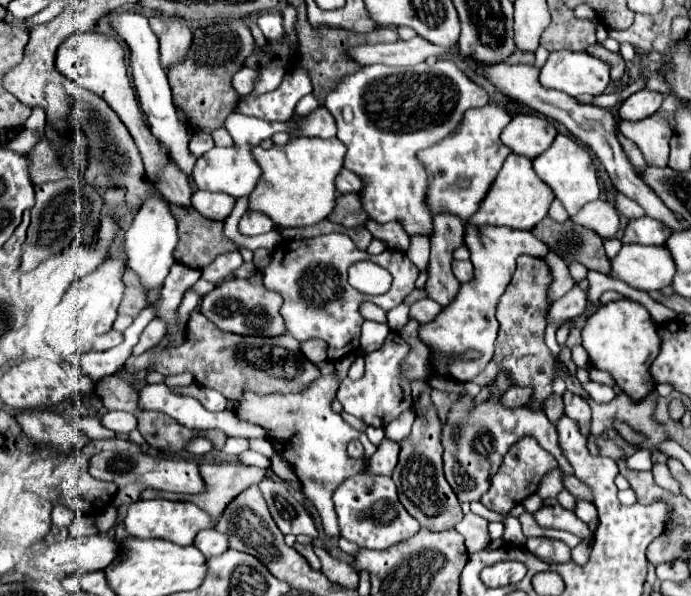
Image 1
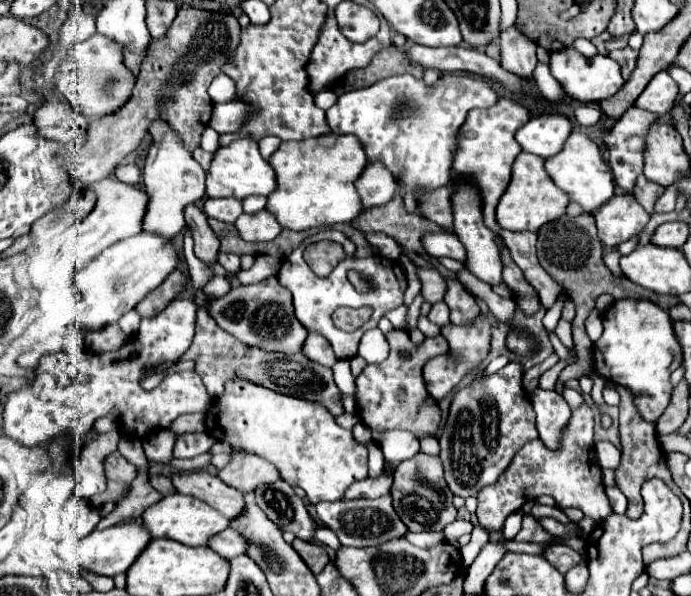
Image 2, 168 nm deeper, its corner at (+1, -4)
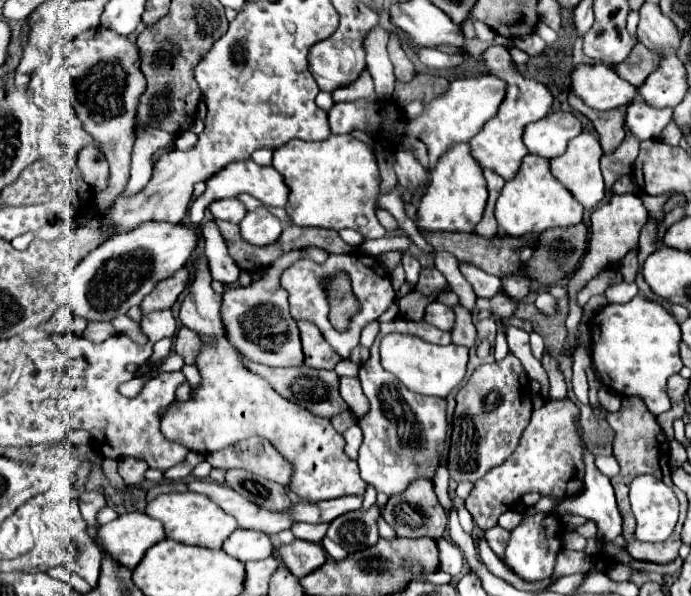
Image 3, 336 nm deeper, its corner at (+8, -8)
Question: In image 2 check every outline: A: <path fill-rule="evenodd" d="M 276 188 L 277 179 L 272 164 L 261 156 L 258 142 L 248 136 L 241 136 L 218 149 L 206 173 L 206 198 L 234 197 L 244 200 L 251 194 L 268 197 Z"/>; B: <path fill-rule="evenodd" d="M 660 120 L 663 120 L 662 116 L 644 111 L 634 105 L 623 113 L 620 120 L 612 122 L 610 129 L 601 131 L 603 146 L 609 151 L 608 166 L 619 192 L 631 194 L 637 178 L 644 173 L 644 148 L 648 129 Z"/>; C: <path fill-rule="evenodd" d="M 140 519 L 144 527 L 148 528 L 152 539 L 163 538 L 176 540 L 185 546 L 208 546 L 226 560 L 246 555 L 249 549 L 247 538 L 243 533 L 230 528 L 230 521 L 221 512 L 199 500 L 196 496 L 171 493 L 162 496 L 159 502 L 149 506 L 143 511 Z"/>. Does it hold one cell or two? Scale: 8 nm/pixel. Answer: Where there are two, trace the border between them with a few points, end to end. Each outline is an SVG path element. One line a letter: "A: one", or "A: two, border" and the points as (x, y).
A: one
B: one
C: two, border (229, 527), (216, 533), (207, 542), (208, 545)

